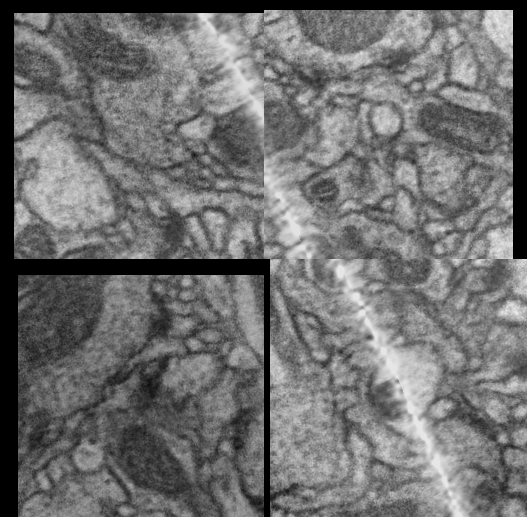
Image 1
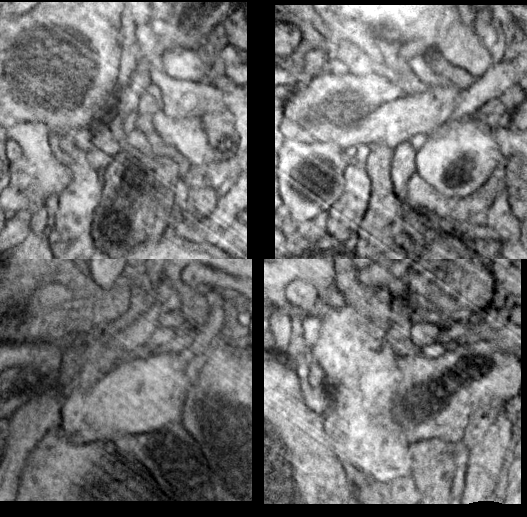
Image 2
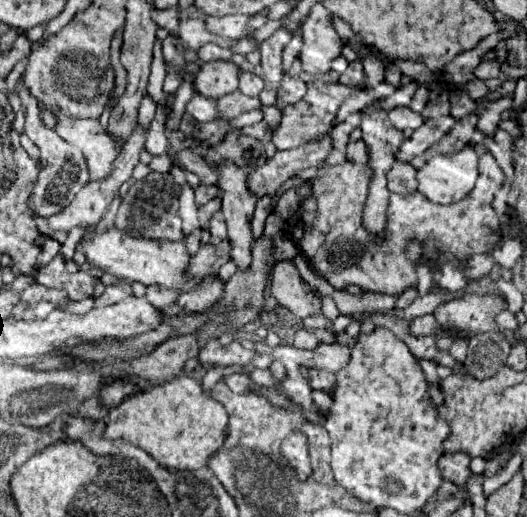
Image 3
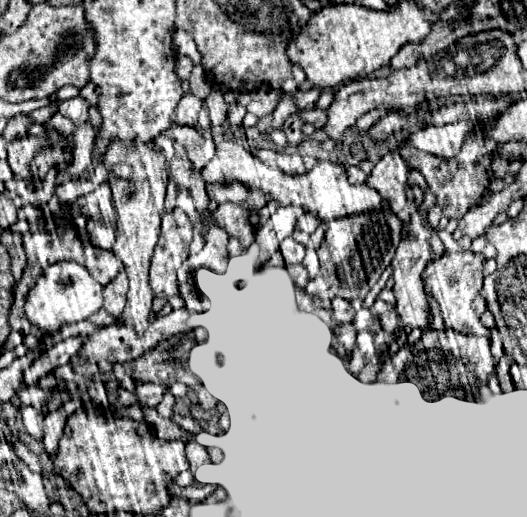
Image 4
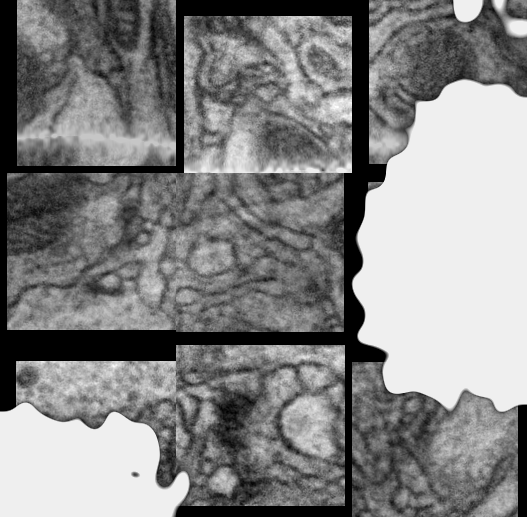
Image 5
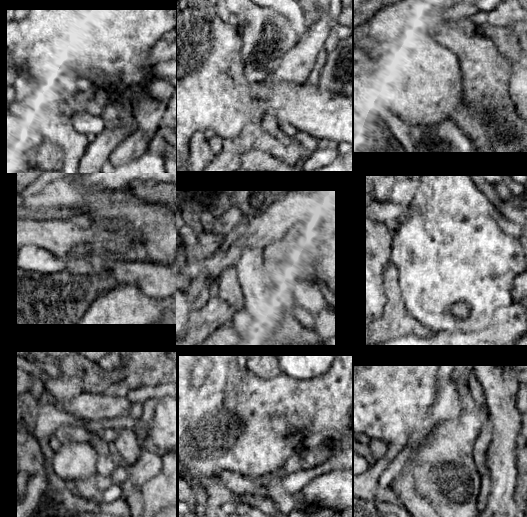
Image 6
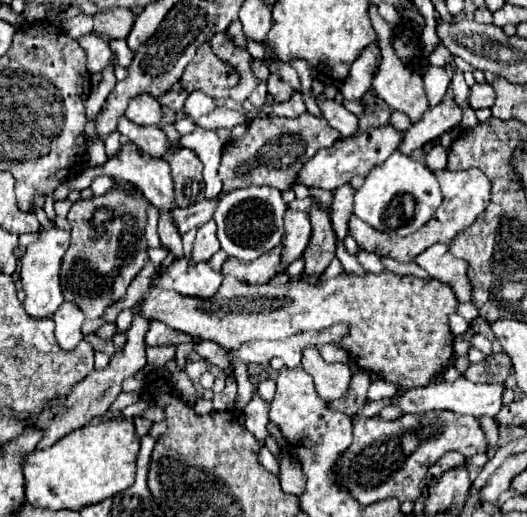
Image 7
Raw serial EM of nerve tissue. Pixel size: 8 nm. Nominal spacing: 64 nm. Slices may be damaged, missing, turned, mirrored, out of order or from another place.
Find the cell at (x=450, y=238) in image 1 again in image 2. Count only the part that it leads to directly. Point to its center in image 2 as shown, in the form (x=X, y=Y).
(x=349, y=53)

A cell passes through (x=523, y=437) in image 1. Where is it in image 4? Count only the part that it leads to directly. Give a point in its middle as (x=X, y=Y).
(x=2, y=388)

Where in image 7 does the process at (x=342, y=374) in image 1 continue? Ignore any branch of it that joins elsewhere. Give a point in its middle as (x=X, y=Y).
(x=371, y=262)

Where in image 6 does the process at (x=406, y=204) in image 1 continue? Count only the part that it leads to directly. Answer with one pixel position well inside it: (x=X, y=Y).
(x=106, y=464)

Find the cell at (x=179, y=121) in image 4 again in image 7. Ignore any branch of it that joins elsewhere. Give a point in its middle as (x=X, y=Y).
(x=268, y=388)

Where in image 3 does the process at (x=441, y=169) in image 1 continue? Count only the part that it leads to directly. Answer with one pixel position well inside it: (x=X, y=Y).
(x=271, y=51)

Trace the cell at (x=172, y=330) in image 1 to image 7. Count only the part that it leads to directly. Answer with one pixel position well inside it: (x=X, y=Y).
(x=245, y=386)

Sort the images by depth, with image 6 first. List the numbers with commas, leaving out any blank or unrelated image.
6, 3, 5, 4, 2, 7, 1

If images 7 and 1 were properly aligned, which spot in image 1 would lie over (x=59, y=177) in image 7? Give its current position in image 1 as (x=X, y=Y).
(x=297, y=60)

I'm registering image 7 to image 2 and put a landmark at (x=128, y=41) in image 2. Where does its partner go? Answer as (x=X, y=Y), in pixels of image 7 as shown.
(x=94, y=88)

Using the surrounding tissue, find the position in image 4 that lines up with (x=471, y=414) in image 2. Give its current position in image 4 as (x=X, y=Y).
(x=28, y=29)

